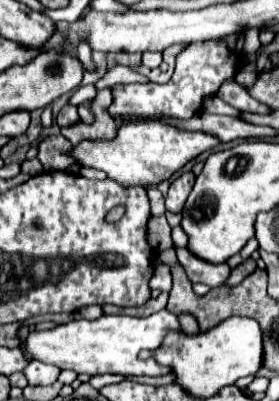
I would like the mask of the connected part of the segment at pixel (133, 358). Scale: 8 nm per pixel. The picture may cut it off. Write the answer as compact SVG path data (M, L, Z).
M160 310L148 318L134 318L134 316L102 316L98 320L72 320L68 324L62 324L62 326L56 326L52 330L44 330L44 332L30 332L28 338L26 338L26 348L28 352L34 356L34 360L40 360L40 362L48 362L48 364L54 364L54 366L60 366L62 370L74 370L78 374L90 374L90 376L96 376L96 374L124 374L124 376L164 376L164 374L170 374L172 368L168 366L162 366L158 364L154 358L148 358L148 360L140 360L138 354L142 350L158 350L164 342L164 336L168 332L182 332L182 326L178 322L178 316L168 312L168 310Z

